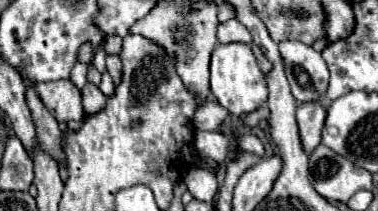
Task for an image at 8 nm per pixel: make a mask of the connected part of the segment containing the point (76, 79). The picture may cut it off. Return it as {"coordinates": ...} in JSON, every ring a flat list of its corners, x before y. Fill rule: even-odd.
{"coordinates":[[79,62,79,64,75,64,75,68,71,70,71,80,73,80,73,84,75,86,83,86,85,82,87,82,87,64,83,64,83,62]]}

